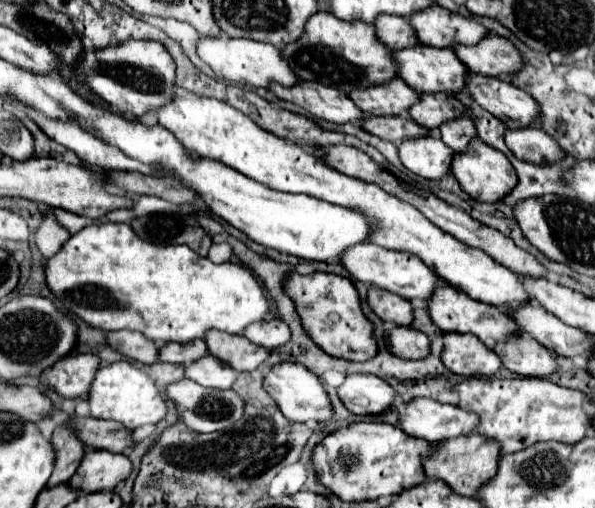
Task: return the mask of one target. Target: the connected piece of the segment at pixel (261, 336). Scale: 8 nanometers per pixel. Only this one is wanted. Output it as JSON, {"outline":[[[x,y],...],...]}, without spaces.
{"outline":[[[271,315],[271,319],[265,319],[263,323],[251,323],[251,327],[247,327],[247,331],[243,331],[243,335],[255,345],[273,349],[273,347],[285,345],[291,337],[291,331],[281,319]]]}

